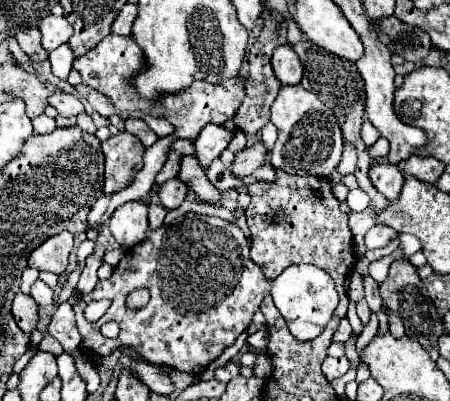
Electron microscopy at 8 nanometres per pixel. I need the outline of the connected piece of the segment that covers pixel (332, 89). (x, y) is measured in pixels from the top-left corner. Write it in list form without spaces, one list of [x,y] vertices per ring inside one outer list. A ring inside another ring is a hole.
[[[301,41],[297,43],[295,47],[295,53],[299,55],[301,59],[301,65],[303,65],[303,79],[301,79],[301,85],[303,89],[311,89],[313,93],[317,93],[317,97],[333,109],[337,121],[339,121],[339,127],[341,127],[341,133],[343,133],[343,139],[345,143],[353,145],[357,149],[357,169],[355,169],[355,177],[357,177],[357,183],[363,191],[369,193],[371,197],[371,203],[369,203],[369,209],[373,213],[381,213],[385,209],[385,205],[389,203],[383,195],[377,193],[377,189],[373,187],[367,171],[371,167],[371,157],[367,153],[367,145],[363,143],[361,139],[361,123],[363,123],[363,115],[365,115],[365,93],[363,93],[363,79],[359,77],[359,71],[355,67],[355,63],[351,61],[343,61],[341,57],[335,57],[323,49],[319,49],[315,43],[311,41]]]

